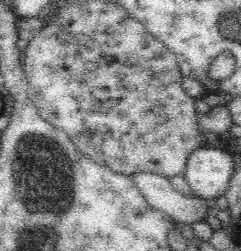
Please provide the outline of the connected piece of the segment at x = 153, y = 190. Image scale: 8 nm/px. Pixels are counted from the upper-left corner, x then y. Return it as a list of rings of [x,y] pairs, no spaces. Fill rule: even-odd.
[[[134,172],[131,173],[131,180],[138,186],[146,204],[166,213],[174,221],[191,225],[204,220],[208,208],[212,205],[210,201],[199,196],[184,197],[174,189],[169,178],[157,173]]]

